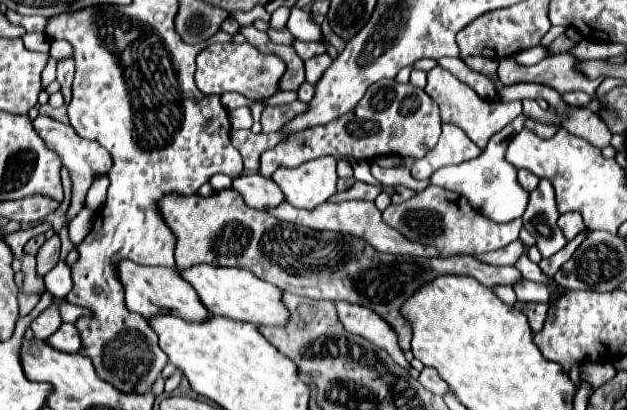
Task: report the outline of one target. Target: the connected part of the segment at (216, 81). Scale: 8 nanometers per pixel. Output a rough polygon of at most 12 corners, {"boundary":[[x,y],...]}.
{"boundary":[[215,43],[197,57],[197,87],[263,99],[285,63],[253,45]]}

